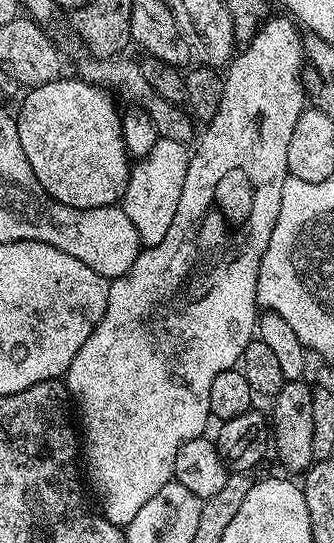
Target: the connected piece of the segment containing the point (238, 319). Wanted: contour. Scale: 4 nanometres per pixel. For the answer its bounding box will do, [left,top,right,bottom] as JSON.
[64,16,307,527]

